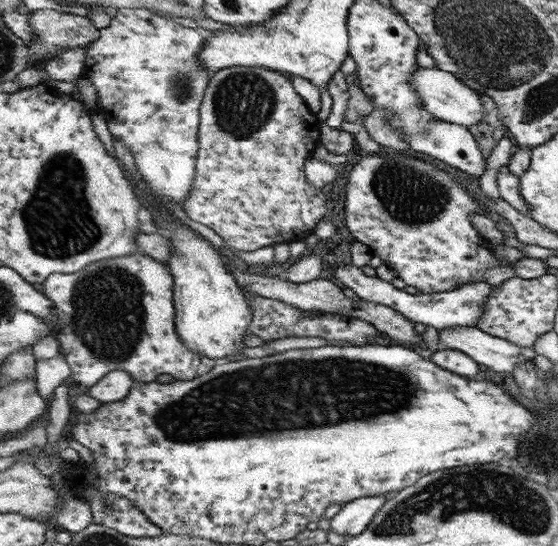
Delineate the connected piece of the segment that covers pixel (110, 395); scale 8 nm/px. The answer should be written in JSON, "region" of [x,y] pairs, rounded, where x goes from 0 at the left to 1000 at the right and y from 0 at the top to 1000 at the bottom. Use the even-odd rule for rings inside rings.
{"region":[[[204,678],[190,685],[177,700],[159,709],[161,723],[183,740],[222,731],[242,705],[240,692],[228,679]]]}

